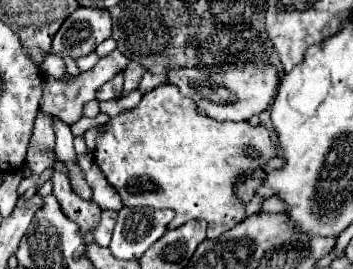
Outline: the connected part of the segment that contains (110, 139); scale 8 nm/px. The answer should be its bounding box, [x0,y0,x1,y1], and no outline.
[94,84,278,238]

